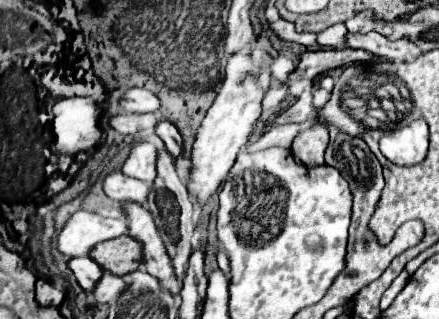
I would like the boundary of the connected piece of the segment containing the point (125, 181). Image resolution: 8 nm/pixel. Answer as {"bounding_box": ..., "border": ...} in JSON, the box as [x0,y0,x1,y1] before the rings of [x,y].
{"bounding_box":[102,170,150,204],"border":[[[114,170],[114,172],[110,172],[104,178],[102,190],[114,202],[138,202],[138,204],[146,204],[146,196],[150,192],[150,186],[140,182],[140,180],[124,176],[120,170]]]}

